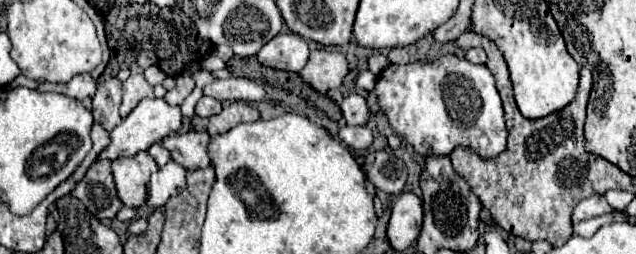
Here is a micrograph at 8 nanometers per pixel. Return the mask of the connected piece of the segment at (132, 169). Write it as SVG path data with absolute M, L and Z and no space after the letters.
M141 151L135 157L119 157L113 161L113 177L119 199L127 207L141 207L147 197L147 183L151 173L159 169L155 159Z

